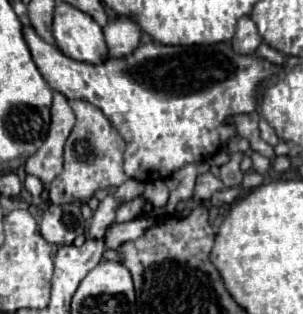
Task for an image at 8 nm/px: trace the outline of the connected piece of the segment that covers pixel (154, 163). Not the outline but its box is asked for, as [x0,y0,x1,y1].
[24,26,280,180]

